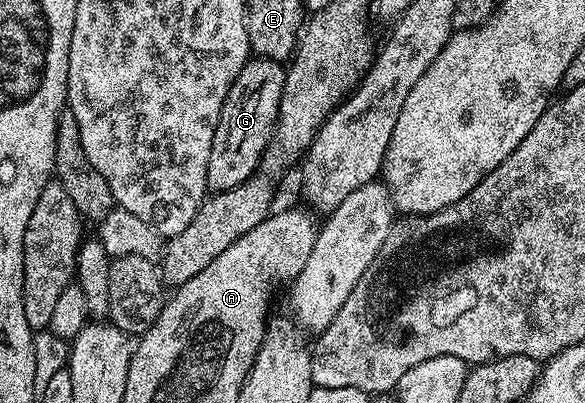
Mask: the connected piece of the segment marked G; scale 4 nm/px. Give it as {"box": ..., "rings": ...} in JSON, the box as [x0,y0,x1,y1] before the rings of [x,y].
{"box":[207,58,286,194],"rings":[[[250,58],[243,66],[243,70],[239,70],[239,78],[235,78],[235,82],[223,102],[219,126],[215,130],[215,138],[211,142],[211,162],[207,162],[207,189],[210,193],[216,194],[231,190],[260,169],[261,156],[264,154],[269,140],[273,137],[273,127],[277,125],[285,74],[286,69],[278,61],[260,58]]]}

